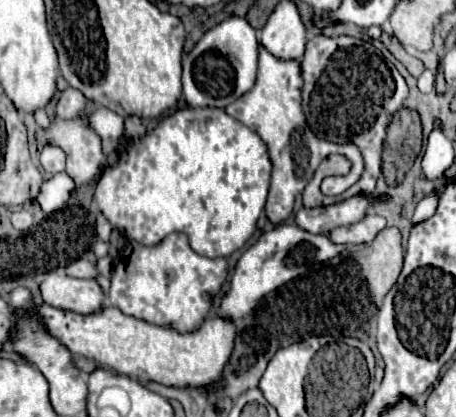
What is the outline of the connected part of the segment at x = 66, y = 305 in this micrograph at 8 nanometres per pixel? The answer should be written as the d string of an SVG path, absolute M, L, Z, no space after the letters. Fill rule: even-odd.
M49 273L41 281L41 295L47 305L81 315L99 313L105 299L105 293L95 279L75 279L57 273Z

